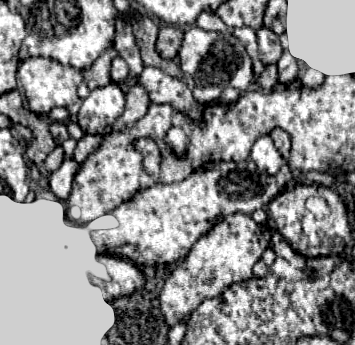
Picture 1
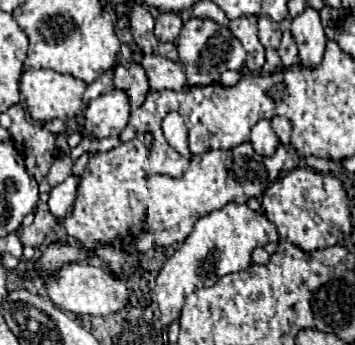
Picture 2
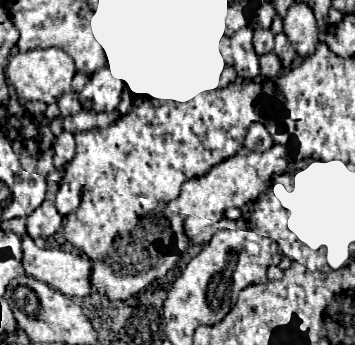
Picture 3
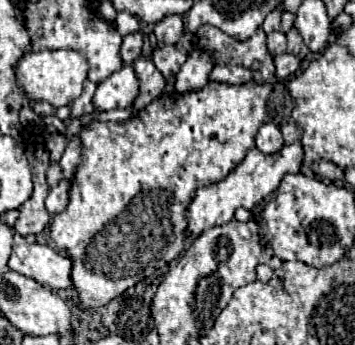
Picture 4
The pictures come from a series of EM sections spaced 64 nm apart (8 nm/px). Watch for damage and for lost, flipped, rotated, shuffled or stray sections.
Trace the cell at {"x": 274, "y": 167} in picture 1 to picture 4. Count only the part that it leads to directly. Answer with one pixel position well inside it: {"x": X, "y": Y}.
{"x": 270, "y": 141}

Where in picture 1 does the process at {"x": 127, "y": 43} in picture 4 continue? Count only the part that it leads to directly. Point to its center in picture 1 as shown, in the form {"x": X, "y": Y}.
{"x": 119, "y": 67}

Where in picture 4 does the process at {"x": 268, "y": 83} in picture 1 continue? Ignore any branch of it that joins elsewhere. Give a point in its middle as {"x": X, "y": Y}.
{"x": 287, "y": 65}

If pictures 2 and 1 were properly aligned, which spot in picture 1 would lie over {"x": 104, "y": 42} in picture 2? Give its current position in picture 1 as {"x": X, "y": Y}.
{"x": 102, "y": 29}

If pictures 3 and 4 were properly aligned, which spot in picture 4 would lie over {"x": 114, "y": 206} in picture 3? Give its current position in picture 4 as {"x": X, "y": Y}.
{"x": 103, "y": 203}

